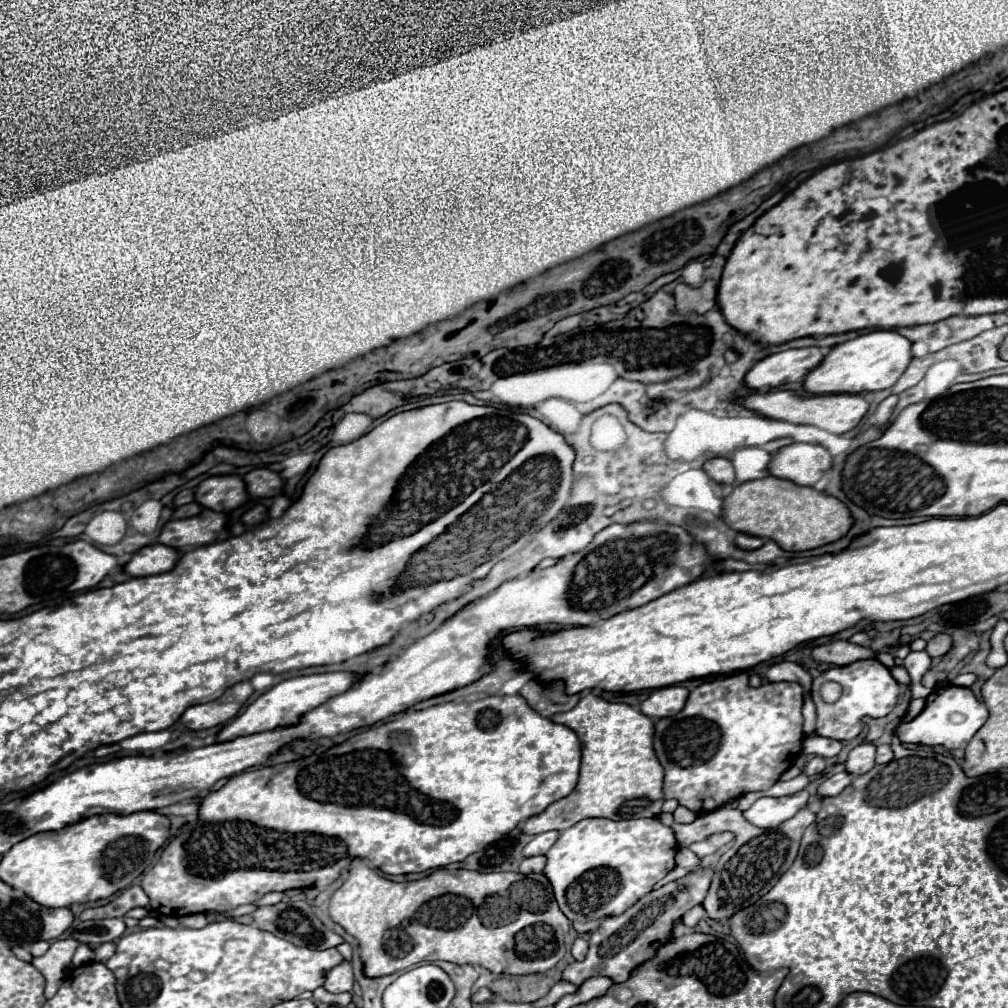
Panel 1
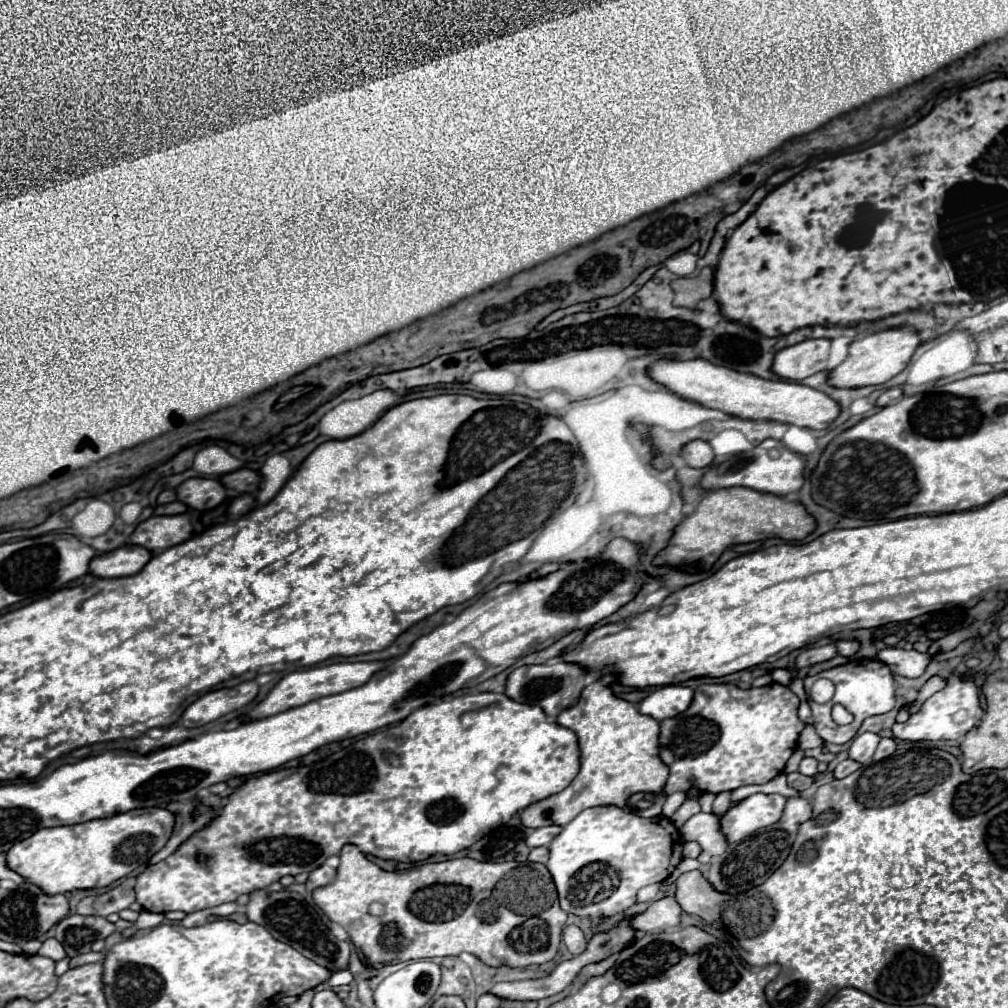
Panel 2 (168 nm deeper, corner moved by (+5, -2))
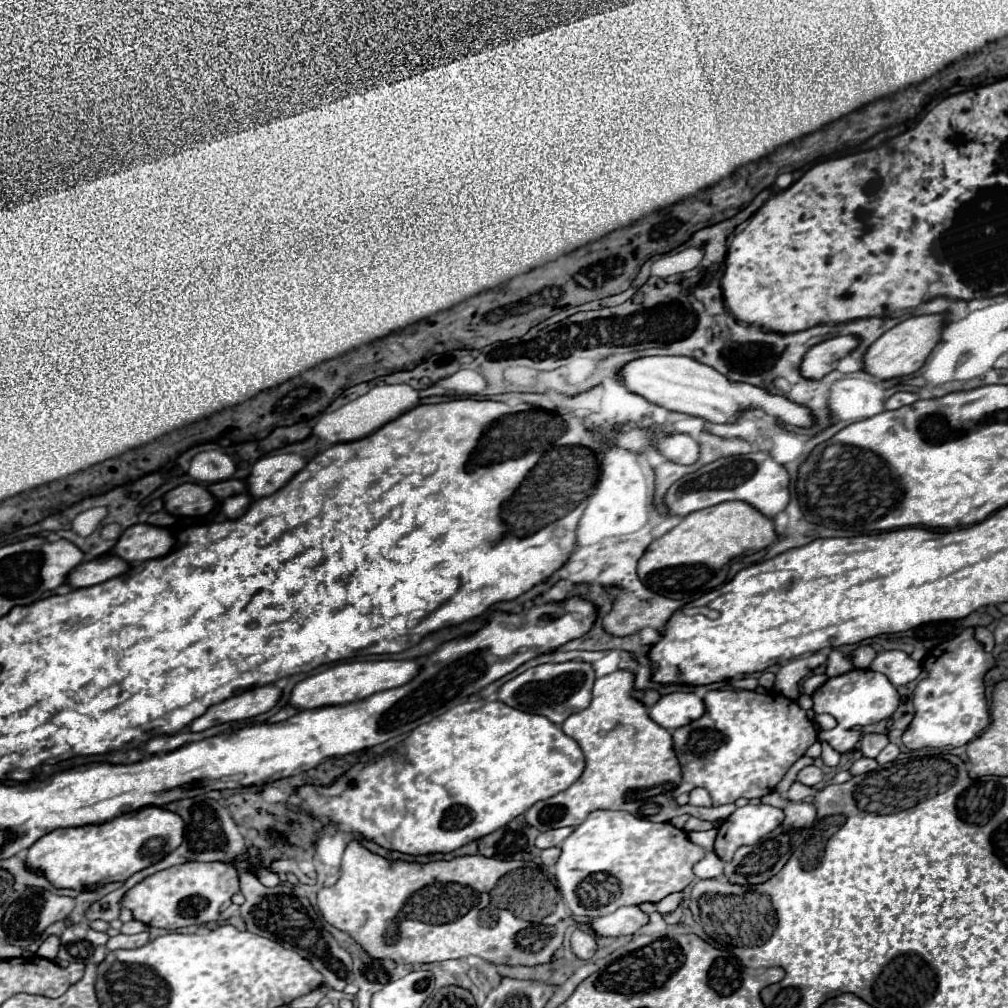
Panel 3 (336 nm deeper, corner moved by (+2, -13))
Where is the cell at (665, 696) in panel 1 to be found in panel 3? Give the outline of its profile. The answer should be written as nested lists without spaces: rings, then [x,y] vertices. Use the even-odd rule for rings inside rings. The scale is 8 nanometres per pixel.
[[[671,692],[649,708],[649,716],[663,728],[681,728],[705,712],[703,700],[693,692]]]

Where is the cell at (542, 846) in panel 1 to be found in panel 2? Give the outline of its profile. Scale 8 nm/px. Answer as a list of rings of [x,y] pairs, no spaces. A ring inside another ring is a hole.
[[[558,825],[534,829],[534,831],[530,833],[530,837],[526,839],[526,845],[528,845],[530,849],[534,849],[534,847],[546,847],[560,831],[562,831],[562,827],[558,827]]]

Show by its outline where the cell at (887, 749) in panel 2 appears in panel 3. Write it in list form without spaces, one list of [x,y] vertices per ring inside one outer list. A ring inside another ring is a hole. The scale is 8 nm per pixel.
[[[889,742],[889,744],[881,750],[881,754],[877,756],[877,762],[879,762],[879,764],[887,764],[887,762],[893,762],[897,756],[899,756],[899,746]]]

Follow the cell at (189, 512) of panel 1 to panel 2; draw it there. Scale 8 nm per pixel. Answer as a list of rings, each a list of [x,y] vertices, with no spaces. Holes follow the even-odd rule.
[[[174,501],[174,503],[168,503],[168,505],[158,505],[154,509],[154,515],[180,515],[180,513],[186,513],[188,507],[180,501]]]

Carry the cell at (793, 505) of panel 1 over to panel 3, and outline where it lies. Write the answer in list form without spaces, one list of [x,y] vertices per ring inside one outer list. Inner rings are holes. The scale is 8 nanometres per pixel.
[[[723,502],[687,514],[675,528],[653,540],[637,564],[637,576],[655,594],[673,600],[693,600],[727,580],[731,560],[755,554],[775,540],[777,532],[771,518],[745,502]]]

